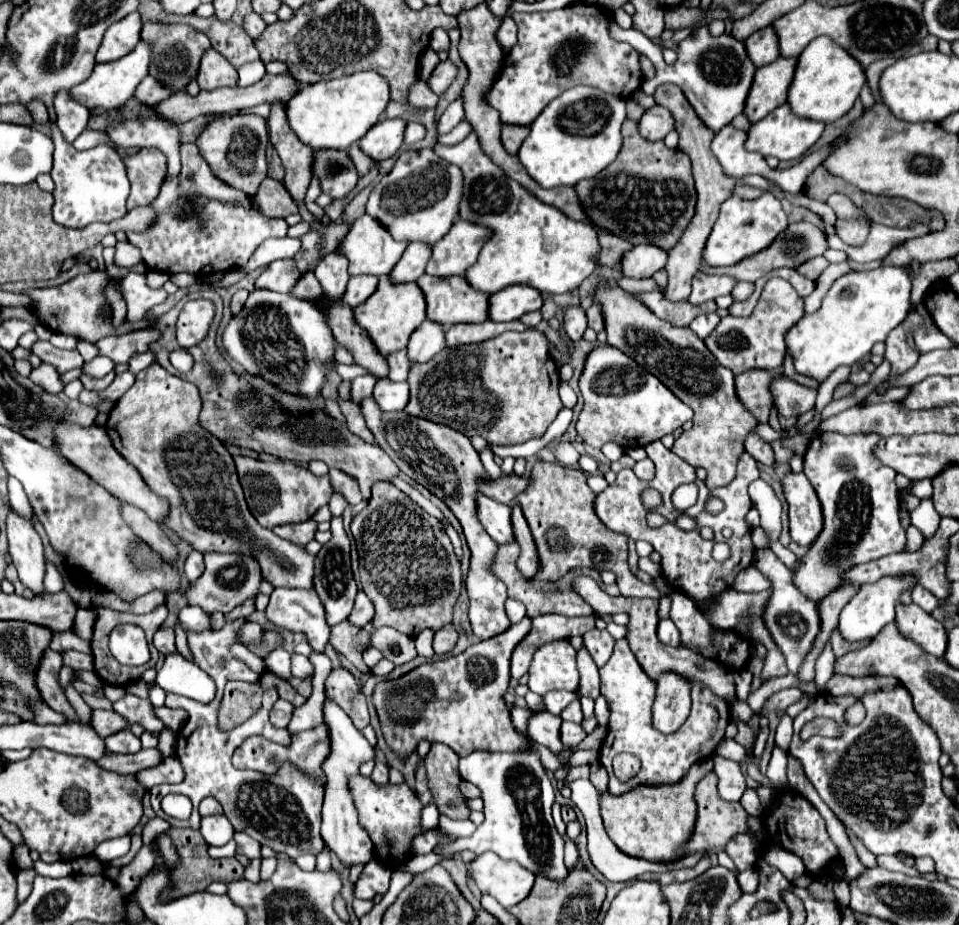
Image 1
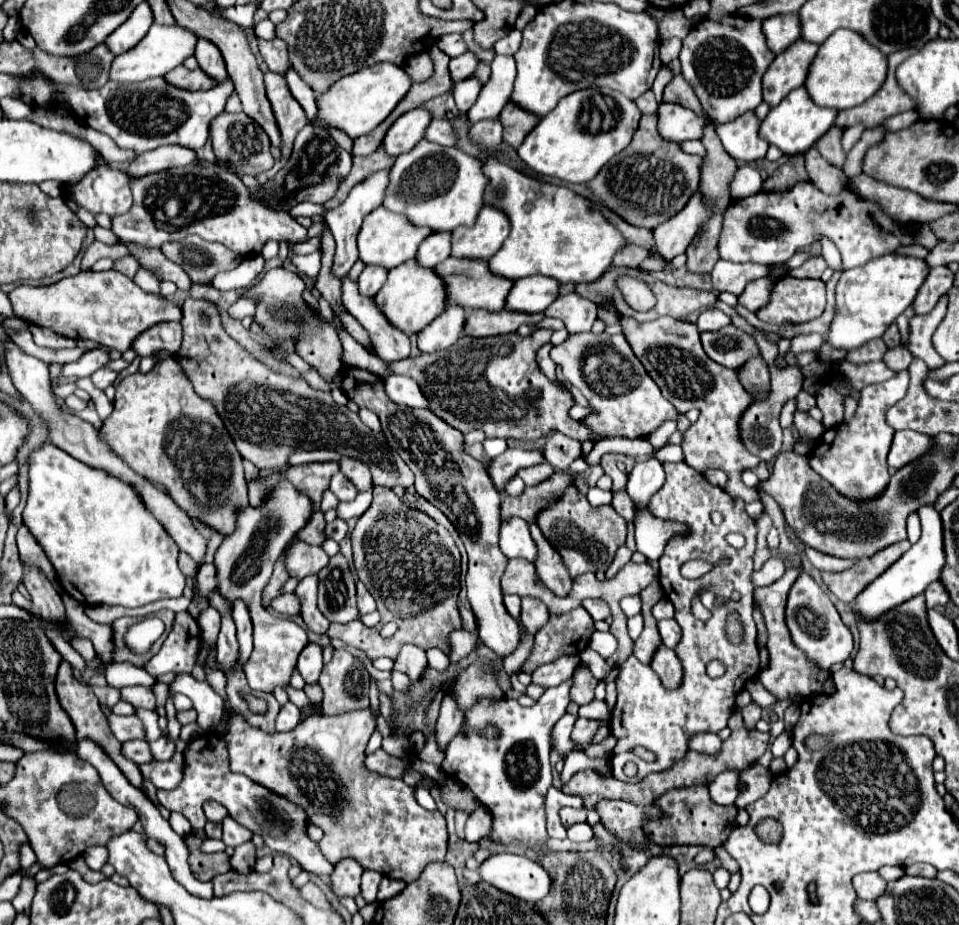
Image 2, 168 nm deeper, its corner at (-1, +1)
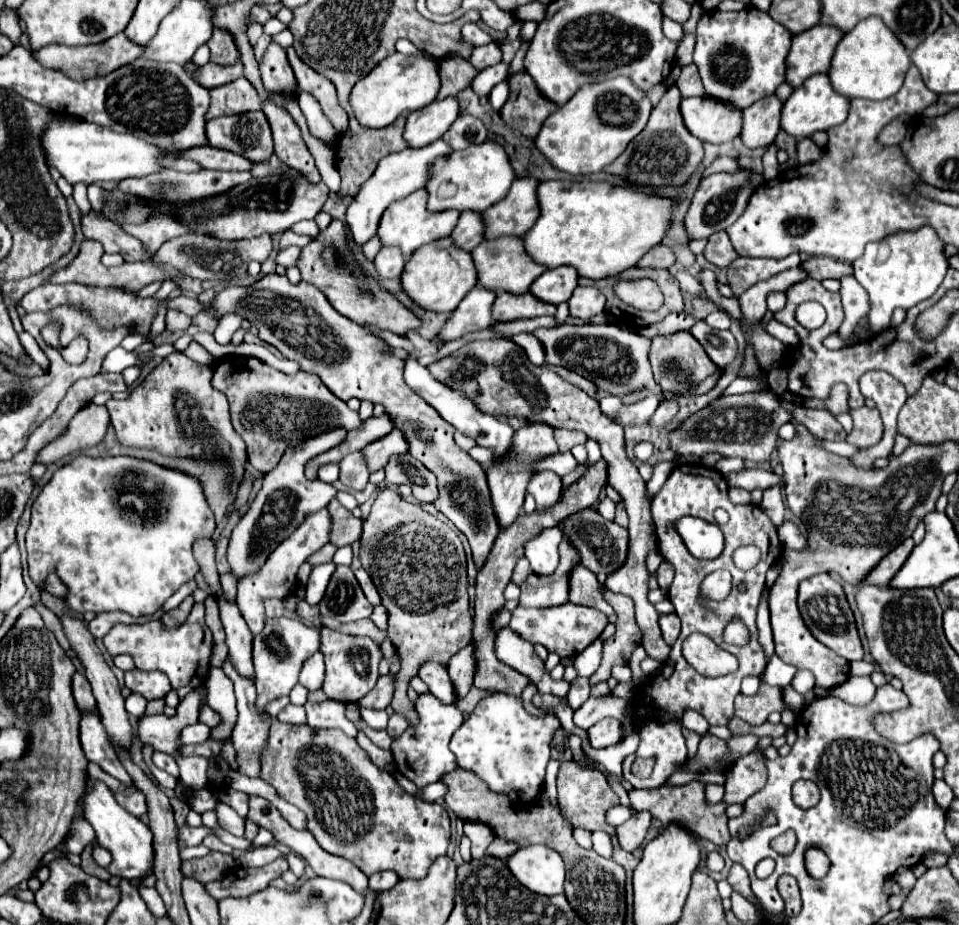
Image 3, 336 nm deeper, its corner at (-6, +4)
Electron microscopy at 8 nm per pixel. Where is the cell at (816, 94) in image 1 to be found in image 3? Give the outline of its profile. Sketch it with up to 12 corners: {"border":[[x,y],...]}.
{"border":[[877,15],[841,39],[827,75],[849,99],[899,91],[909,51]]}

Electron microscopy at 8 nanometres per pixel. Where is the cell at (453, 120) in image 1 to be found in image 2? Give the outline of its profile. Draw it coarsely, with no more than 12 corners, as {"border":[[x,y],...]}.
{"border":[[474,78],[456,84],[454,100],[462,114],[476,102],[482,82]]}

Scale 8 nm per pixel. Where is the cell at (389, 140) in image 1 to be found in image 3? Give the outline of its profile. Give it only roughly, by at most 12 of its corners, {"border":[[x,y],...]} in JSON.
{"border":[[457,97],[407,117],[409,147],[443,137],[459,117]]}

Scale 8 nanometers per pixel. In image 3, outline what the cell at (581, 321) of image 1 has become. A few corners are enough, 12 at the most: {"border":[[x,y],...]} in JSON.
{"border":[[579,285],[569,315],[589,319],[605,309],[603,293]]}

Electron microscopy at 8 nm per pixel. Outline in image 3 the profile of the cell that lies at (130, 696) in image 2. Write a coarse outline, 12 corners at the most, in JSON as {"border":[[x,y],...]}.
{"border":[[125,671],[125,685],[147,701],[171,691],[161,671]]}

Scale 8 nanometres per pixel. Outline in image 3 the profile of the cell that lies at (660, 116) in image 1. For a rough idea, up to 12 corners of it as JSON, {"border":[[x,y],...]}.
{"border":[[711,97],[681,101],[691,135],[705,143],[739,137],[743,119],[733,103]]}

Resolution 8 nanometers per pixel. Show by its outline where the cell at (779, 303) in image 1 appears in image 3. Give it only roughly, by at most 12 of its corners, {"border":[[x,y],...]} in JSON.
{"border":[[697,321],[689,333],[711,361],[727,367],[737,355],[731,331]]}

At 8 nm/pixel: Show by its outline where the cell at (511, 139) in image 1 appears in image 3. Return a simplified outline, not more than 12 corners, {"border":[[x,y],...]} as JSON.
{"border":[[527,71],[509,75],[505,125],[535,139],[557,109]]}

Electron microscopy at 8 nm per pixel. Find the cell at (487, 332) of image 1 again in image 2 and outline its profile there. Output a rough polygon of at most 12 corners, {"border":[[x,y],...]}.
{"border":[[468,310],[464,334],[496,336],[536,326],[544,314]]}

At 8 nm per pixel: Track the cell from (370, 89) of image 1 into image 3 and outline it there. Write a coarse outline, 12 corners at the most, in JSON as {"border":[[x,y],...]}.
{"border":[[393,53],[351,91],[357,121],[391,125],[435,101],[439,63]]}

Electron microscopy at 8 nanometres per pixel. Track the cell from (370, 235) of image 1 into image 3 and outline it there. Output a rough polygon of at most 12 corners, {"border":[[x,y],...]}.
{"border":[[427,191],[387,207],[377,235],[405,257],[451,235],[459,211],[427,211]]}

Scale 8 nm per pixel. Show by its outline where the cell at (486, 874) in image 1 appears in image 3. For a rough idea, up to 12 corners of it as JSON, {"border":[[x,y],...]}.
{"border":[[545,845],[521,847],[511,873],[539,895],[563,893],[565,865]]}

